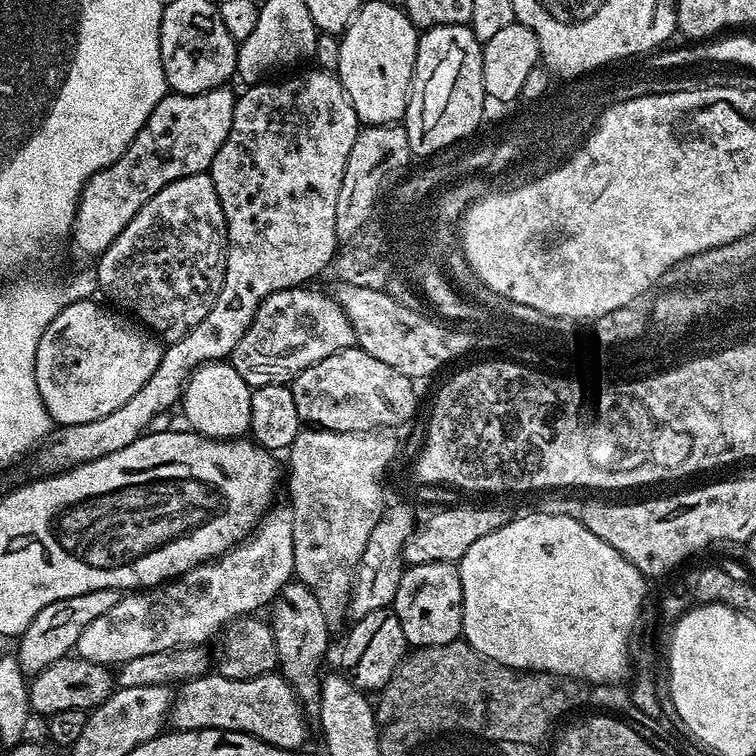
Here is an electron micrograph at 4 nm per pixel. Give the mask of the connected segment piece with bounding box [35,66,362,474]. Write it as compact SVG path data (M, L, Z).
M312 66L309 72L301 76L280 80L277 84L268 83L272 82L245 87L245 92L236 96L232 129L226 142L222 142L210 169L214 190L217 191L222 214L225 215L227 232L225 280L217 300L202 322L198 322L180 341L167 345L161 351L158 370L146 378L146 386L142 386L142 390L138 390L138 394L134 394L126 406L118 406L114 414L106 414L106 418L98 418L94 422L57 427L47 443L35 453L41 473L62 472L130 446L130 442L144 435L151 427L156 416L167 413L167 408L175 404L177 407L181 403L184 386L197 368L203 364L224 362L231 357L234 346L242 342L242 334L246 334L258 306L267 296L278 290L307 285L312 282L308 280L322 275L327 268L329 271L335 261L338 255L335 234L338 190L341 189L343 171L346 170L346 158L361 130L361 122L335 71Z

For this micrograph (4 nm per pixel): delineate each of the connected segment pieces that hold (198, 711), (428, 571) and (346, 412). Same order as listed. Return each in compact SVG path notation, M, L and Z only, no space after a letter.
M276 672L258 678L235 680L219 674L185 680L172 697L170 724L181 732L213 728L227 732L245 732L279 748L303 749L308 736L306 713L294 690Z
M430 562L405 567L398 582L398 594L392 600L398 622L402 622L402 634L409 645L425 648L442 646L446 642L461 639L462 626L462 582L456 564Z
M353 346L330 354L330 358L322 358L322 362L314 362L314 366L297 374L290 387L294 394L294 406L298 406L298 414L305 425L331 432L370 432L396 430L399 424L406 423L415 414L416 392L412 384L413 381L394 366L386 366L386 362L378 362L378 358Z

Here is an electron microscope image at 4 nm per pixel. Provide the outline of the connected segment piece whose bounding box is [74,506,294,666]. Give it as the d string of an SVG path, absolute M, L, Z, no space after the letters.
M279 506L273 507L271 511L265 515L264 519L260 521L252 530L252 535L247 536L241 544L235 544L235 546L228 552L224 552L221 556L217 556L214 560L208 560L205 564L200 564L197 568L191 568L186 574L177 576L174 580L169 580L167 584L159 584L157 588L146 588L143 590L133 591L131 594L124 594L119 597L116 605L111 606L110 610L106 611L106 614L102 614L100 618L95 618L86 628L83 630L81 637L78 638L75 646L75 655L79 656L81 660L89 660L95 664L102 664L105 666L118 666L122 662L126 662L130 658L138 658L141 654L158 654L159 652L165 652L171 648L185 648L186 646L194 646L199 644L201 646L207 645L208 639L212 635L219 633L221 629L232 623L234 620L241 618L251 617L259 608L267 609L271 605L272 601L276 599L277 594L282 590L282 586L286 586L288 581L293 579L294 576L294 534L292 533L292 509L291 507Z

